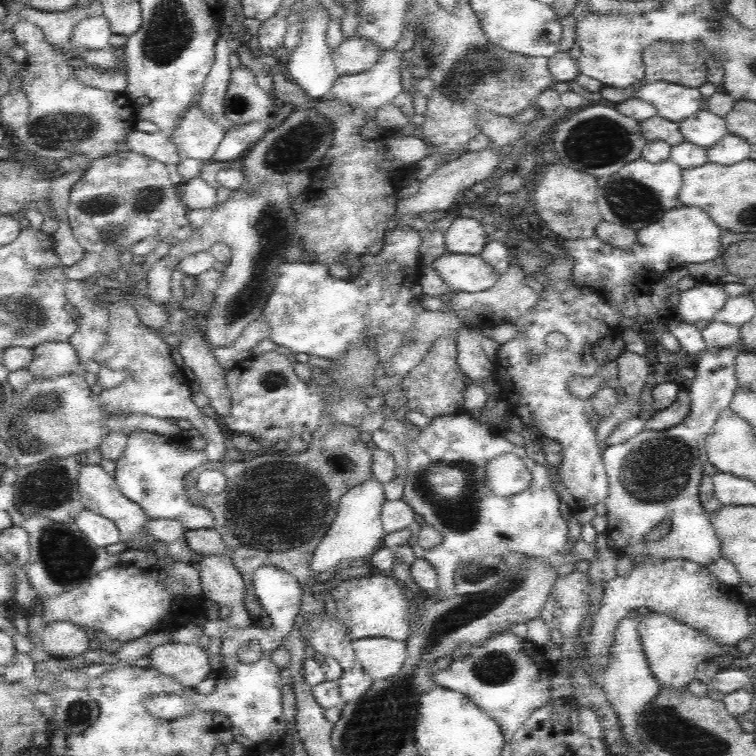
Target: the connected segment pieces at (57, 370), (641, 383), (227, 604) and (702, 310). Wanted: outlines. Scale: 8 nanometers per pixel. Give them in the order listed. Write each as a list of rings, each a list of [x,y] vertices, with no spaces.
[[[45,342],[33,348],[33,359],[27,369],[34,380],[76,374],[80,370],[80,357],[69,342]]]
[[[624,350],[616,358],[621,393],[628,397],[638,397],[642,393],[648,379],[648,364],[650,364],[646,359],[643,355],[628,350]]]
[[[228,555],[203,556],[199,564],[199,579],[205,600],[214,600],[224,611],[243,603],[245,595],[243,578]]]
[[[697,282],[679,294],[679,303],[672,310],[677,318],[689,323],[712,320],[730,297],[723,282]]]

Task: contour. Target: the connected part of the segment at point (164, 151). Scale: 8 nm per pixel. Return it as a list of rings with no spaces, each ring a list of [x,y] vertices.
[[[134,128],[126,135],[124,144],[130,151],[143,154],[162,164],[176,166],[179,163],[180,154],[177,146],[166,134],[158,130],[150,133]]]

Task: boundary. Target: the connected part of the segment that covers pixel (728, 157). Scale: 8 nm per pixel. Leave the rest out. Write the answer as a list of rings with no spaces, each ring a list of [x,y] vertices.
[[[726,133],[716,144],[707,149],[707,161],[730,166],[750,156],[750,145],[744,138],[734,134]]]

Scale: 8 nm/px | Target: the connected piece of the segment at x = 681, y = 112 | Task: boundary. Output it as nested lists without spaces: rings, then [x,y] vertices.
[[[664,80],[644,84],[640,90],[634,92],[633,97],[649,102],[656,108],[658,116],[676,124],[700,111],[700,102],[704,100],[699,88]]]

